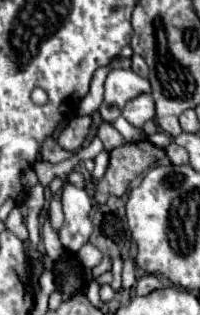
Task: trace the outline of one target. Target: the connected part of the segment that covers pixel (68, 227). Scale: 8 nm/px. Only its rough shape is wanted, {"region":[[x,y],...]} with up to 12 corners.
{"region":[[64,183],[64,227],[66,249],[88,243],[92,199],[86,189]]}

